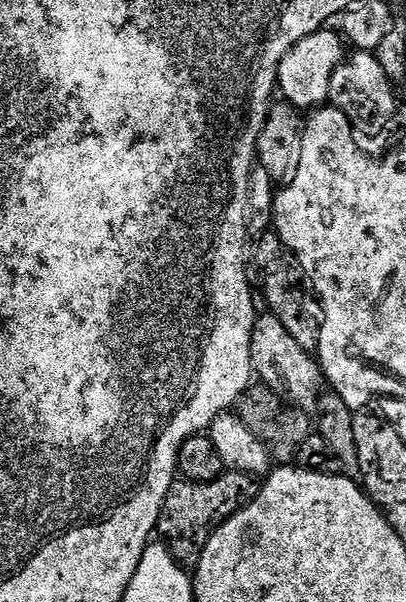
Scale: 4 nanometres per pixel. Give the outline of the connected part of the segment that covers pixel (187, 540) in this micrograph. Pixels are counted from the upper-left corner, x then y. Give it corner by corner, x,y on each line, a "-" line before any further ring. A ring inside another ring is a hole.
226,470
211,482
175,481
162,505
157,537
183,568
197,567
208,540
236,511
256,500
260,482
253,474
-
162,537
162,538
161,538

